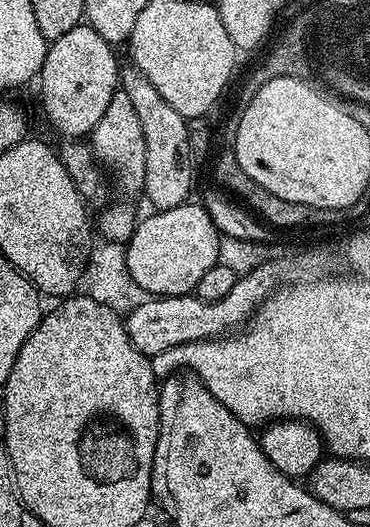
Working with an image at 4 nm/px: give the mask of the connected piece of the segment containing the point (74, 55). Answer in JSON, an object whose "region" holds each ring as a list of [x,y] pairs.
{"region":[[[87,23],[75,25],[62,39],[51,42],[44,66],[40,68],[40,101],[48,117],[68,139],[84,139],[102,119],[110,99],[120,84],[121,66],[116,65],[117,50]]]}

